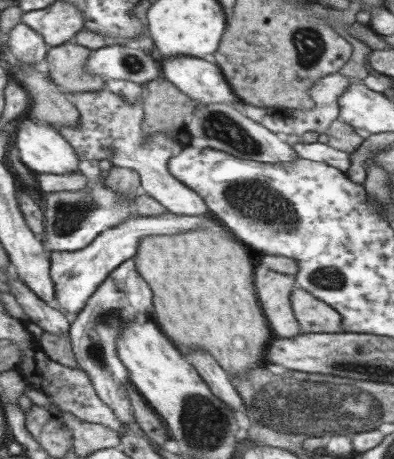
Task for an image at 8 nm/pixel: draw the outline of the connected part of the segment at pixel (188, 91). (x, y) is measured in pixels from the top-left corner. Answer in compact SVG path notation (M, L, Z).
M188 55L163 57L161 77L172 83L178 91L194 99L196 106L226 103L237 107L241 101L230 90L213 61Z

